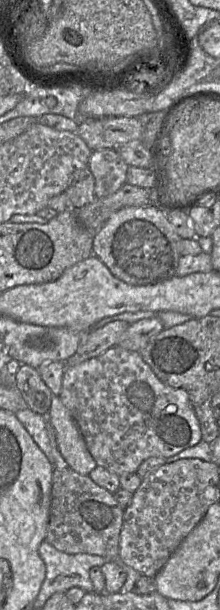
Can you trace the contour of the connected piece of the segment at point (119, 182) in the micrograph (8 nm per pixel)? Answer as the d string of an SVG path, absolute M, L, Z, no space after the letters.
M117 148L92 151L88 167L95 179L95 196L107 197L118 191L126 182L129 165Z

